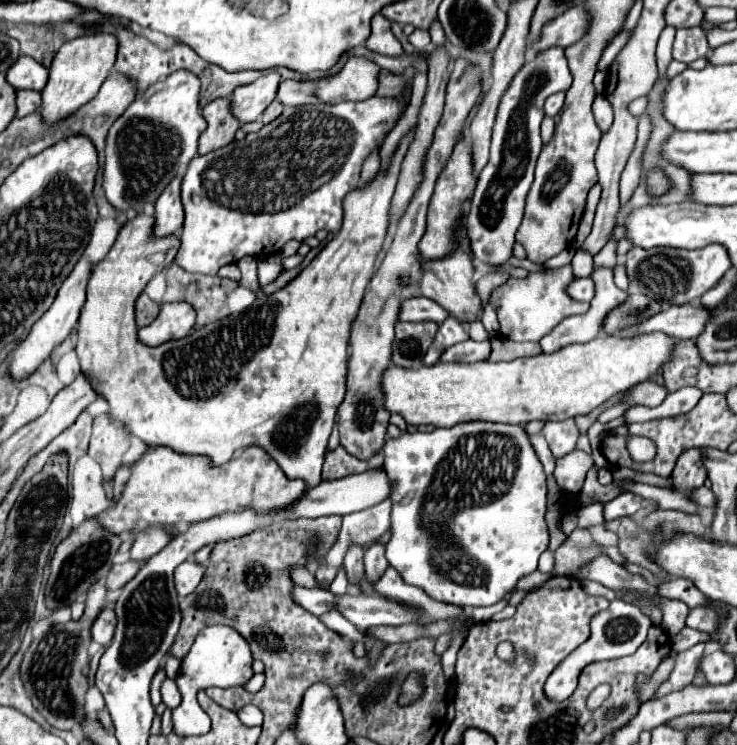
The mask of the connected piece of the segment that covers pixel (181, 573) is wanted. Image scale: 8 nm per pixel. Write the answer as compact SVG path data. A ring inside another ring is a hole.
M185 561L175 569L175 589L179 597L185 597L195 591L199 581L205 575L205 565L199 565L195 561Z

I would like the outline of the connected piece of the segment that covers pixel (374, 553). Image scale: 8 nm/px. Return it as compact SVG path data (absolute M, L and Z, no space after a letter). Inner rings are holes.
M371 543L369 549L365 551L365 575L367 577L379 577L383 569L387 569L387 559L385 559L385 543Z

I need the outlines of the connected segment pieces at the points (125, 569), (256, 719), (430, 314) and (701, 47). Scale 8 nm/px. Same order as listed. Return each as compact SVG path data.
M127 561L123 565L115 565L107 577L107 589L113 591L113 589L127 585L137 575L141 565L143 565L143 561Z
M247 705L239 711L239 719L243 725L261 725L263 723L263 713L261 710L254 705Z
M413 297L405 299L399 309L399 321L435 321L443 323L449 317L449 313L437 305L431 299L425 297Z
M689 27L689 29L677 29L675 43L673 43L673 59L683 63L693 63L699 57L705 57L709 53L707 37L701 27Z

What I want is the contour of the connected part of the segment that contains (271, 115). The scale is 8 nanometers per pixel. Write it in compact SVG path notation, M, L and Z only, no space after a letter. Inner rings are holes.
M275 99L275 101L263 111L263 123L271 123L273 119L277 119L277 117L281 115L281 111L283 111L283 105Z

